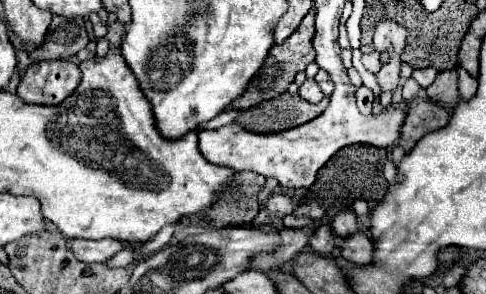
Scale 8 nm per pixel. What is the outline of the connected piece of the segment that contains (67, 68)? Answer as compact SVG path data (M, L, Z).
M42 61L32 65L18 85L18 97L26 103L58 105L80 83L80 69L70 61Z

